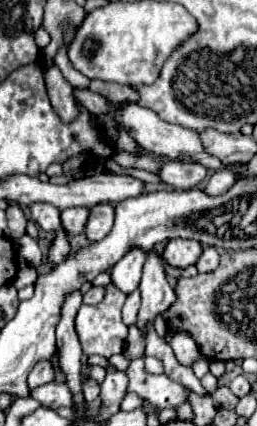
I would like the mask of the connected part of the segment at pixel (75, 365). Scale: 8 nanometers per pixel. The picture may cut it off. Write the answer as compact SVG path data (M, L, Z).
M73 291L63 301L61 321L57 325L57 351L59 365L67 375L67 385L75 395L75 409L83 409L83 393L81 393L81 345L75 333L75 315L81 307L81 291Z

